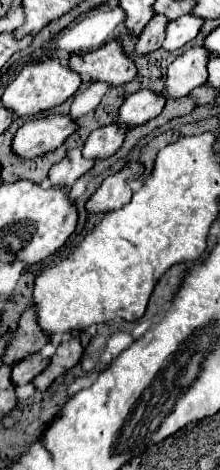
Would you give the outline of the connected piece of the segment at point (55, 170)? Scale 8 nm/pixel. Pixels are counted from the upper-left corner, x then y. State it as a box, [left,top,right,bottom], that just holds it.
[49,149,95,191]

